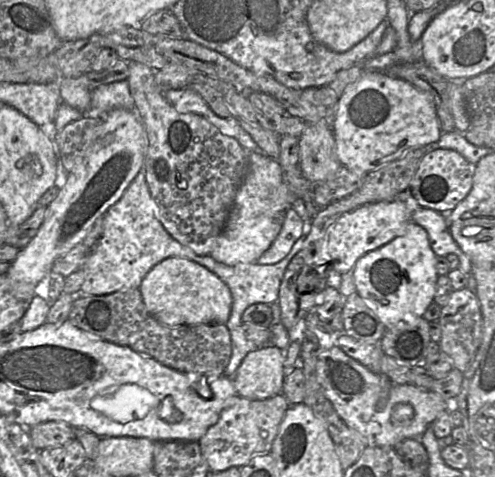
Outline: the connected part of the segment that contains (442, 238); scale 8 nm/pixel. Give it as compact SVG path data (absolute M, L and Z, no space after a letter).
M418 207L413 211L411 221L426 230L430 246L437 256L457 255L458 269L468 278L466 287L476 294L477 281L472 273L473 263L454 240L449 229L448 216L431 208Z

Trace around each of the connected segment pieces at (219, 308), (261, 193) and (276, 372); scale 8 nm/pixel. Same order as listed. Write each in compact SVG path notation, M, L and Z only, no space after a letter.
M170 257L156 264L142 280L139 290L148 312L169 327L226 324L232 308L229 287L206 267L183 258Z
M249 152L248 160L248 171L237 192L225 227L209 254L216 261L230 266L241 263L258 263L257 260L280 233L287 210L292 208L292 203L298 198L286 186L283 179L283 169L278 160L269 157L264 152Z
M275 346L249 352L233 377L237 395L249 400L265 400L281 394L284 360L283 351Z

